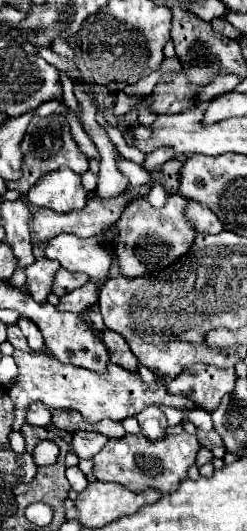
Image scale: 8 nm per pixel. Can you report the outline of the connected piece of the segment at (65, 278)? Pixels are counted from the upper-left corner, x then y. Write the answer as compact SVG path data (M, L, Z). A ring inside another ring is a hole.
M60 269L60 271L56 273L56 277L54 277L54 289L52 289L52 291L54 291L58 297L62 297L62 295L66 295L66 293L70 293L70 291L82 287L88 279L90 279L90 277L86 277L84 273L72 273L72 271Z

